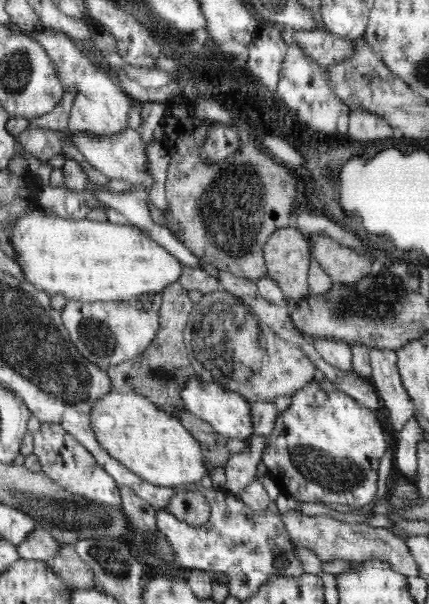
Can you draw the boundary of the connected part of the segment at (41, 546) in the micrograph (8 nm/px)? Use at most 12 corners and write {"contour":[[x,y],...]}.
{"contour":[[41,527],[17,545],[19,557],[49,563],[62,543]]}

